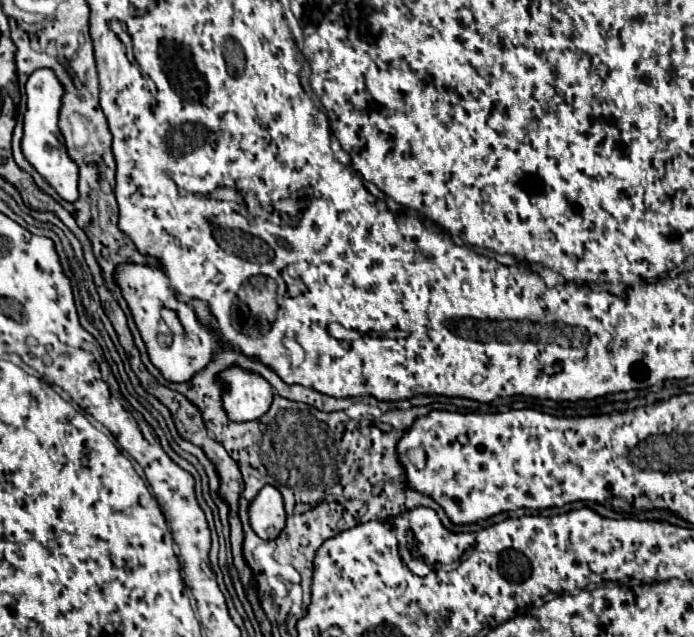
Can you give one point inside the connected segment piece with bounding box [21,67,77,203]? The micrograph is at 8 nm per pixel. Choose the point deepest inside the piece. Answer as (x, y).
(42, 145)

